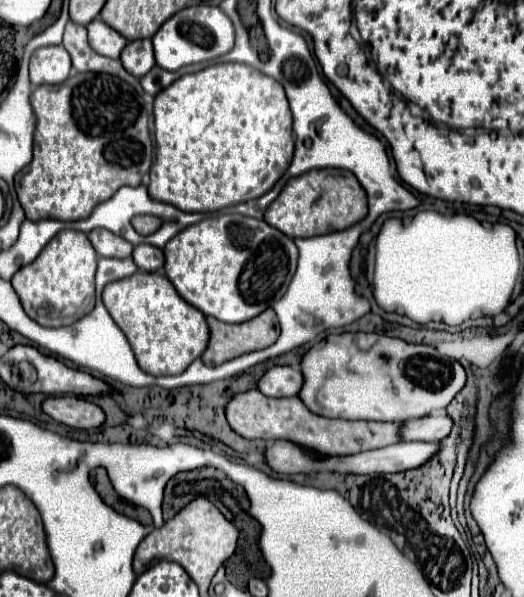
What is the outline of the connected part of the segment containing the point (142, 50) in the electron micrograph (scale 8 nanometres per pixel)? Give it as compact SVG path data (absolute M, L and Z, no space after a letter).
M151 40L127 42L127 46L121 52L121 62L129 74L133 74L137 78L145 76L155 66Z

